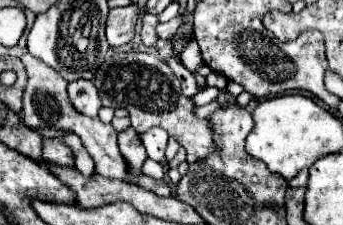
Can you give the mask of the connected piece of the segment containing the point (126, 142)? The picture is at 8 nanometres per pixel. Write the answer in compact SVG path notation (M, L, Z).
M133 126L119 132L119 148L121 148L121 154L125 156L125 160L129 162L129 168L133 168L133 172L141 172L141 164L145 162L147 152Z

